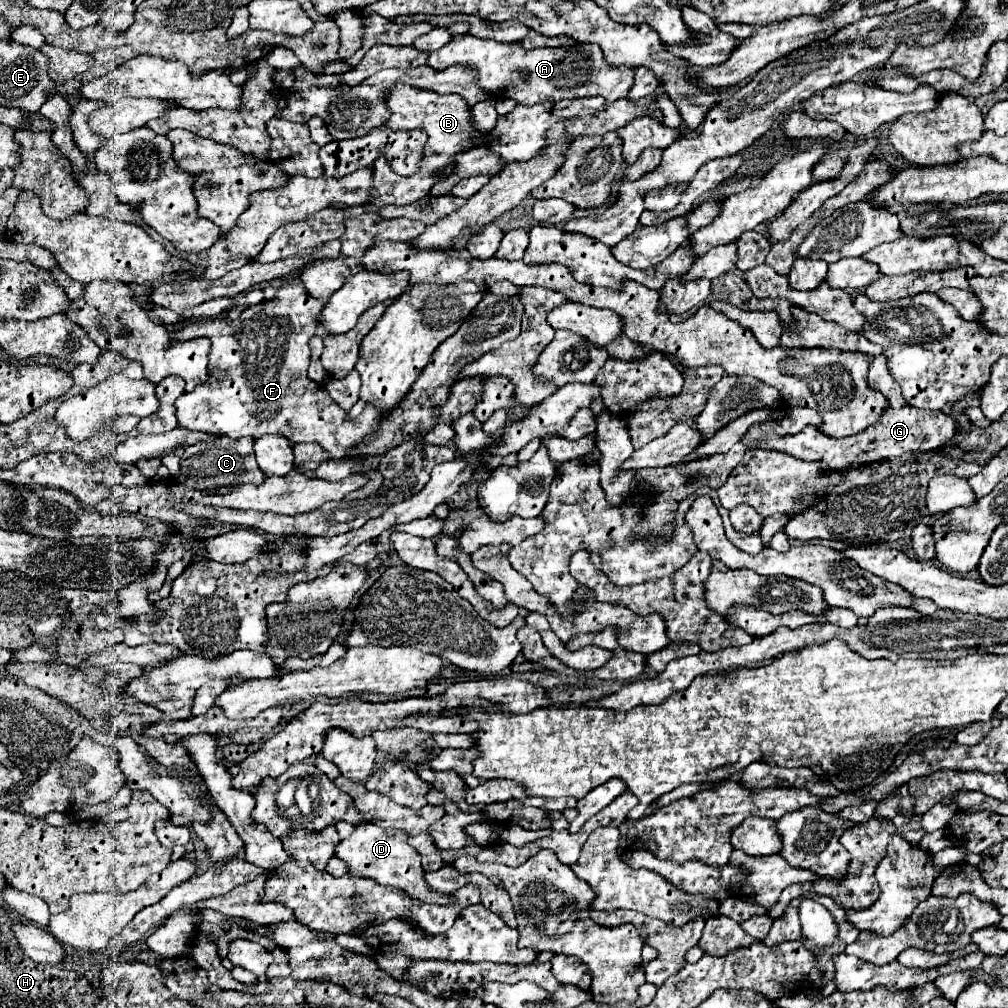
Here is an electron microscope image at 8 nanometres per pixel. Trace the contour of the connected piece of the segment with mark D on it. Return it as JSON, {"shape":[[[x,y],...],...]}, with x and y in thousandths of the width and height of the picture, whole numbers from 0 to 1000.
{"shape":[[[372,817],[352,819],[352,825],[334,839],[332,849],[344,857],[348,869],[368,871],[374,877],[384,877],[384,879],[396,881],[402,887],[406,887],[408,891],[418,893],[418,895],[436,895],[436,897],[447,895],[447,889],[436,887],[424,879],[424,875],[420,871],[422,863],[418,859],[418,849],[412,841],[406,839],[404,827],[400,823],[378,821]]]}

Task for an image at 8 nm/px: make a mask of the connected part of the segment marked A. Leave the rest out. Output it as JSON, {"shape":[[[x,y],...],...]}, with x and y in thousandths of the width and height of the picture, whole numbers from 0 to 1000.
{"shape":[[[467,34],[449,36],[443,46],[426,54],[424,63],[441,69],[449,63],[461,63],[475,71],[475,85],[493,97],[509,97],[519,105],[541,99],[561,99],[572,95],[598,95],[602,101],[620,97],[628,85],[628,67],[604,65],[590,44],[572,44],[566,48],[529,48],[521,50],[513,42],[475,40]]]}

